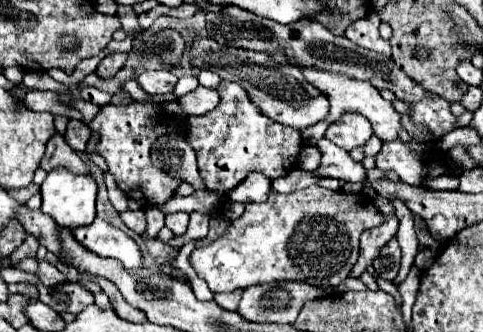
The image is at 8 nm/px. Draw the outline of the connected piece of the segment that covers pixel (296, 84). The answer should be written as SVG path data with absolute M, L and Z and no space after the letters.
M195 37L189 49L189 63L197 69L211 69L225 81L237 81L239 85L243 85L257 109L261 109L261 113L281 125L305 129L323 121L323 117L329 113L327 97L319 89L309 85L297 67L281 65L267 53L223 47L209 37Z

